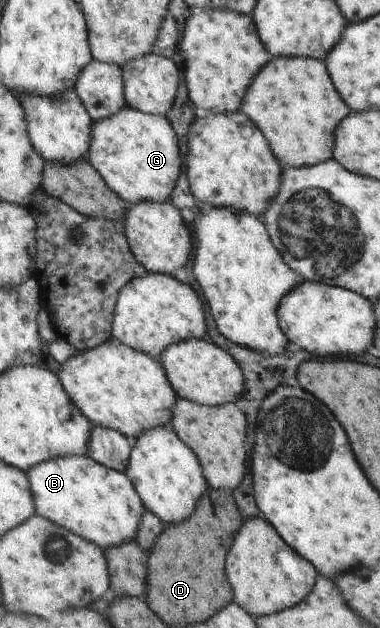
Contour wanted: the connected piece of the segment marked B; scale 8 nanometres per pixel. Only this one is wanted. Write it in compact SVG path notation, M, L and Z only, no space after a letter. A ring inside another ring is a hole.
M65 456L37 464L25 473L28 476L38 516L50 519L58 526L98 545L101 549L135 541L146 509L125 472L109 469L87 456Z

